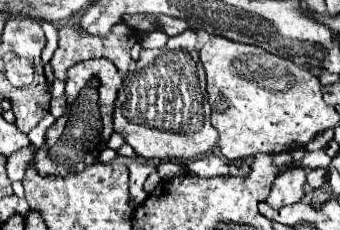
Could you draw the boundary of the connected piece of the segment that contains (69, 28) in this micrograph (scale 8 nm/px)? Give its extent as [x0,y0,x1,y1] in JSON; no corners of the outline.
[52,18,138,80]

